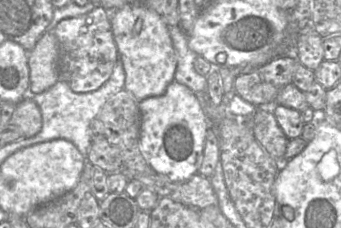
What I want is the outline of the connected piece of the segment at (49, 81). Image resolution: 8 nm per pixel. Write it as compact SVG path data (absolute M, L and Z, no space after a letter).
M46 31L28 54L31 93L42 93L59 80L58 62L58 40L54 31Z

